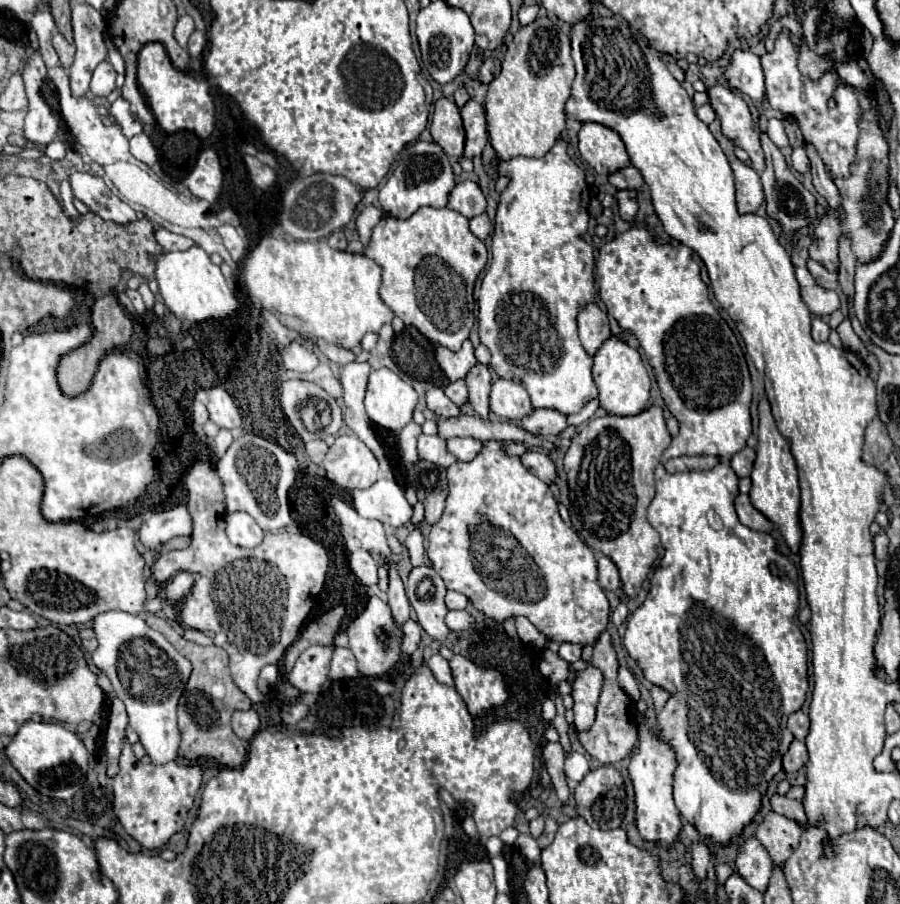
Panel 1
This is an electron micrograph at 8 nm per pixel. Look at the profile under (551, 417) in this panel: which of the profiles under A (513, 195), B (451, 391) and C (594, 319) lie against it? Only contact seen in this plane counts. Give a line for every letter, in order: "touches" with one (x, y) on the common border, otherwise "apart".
A: touches (553, 409)
B: apart
C: apart

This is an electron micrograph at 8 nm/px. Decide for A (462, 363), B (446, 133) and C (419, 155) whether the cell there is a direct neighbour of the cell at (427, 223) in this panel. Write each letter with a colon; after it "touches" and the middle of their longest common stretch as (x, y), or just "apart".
A: touches (452, 349)
B: apart
C: touches (415, 212)

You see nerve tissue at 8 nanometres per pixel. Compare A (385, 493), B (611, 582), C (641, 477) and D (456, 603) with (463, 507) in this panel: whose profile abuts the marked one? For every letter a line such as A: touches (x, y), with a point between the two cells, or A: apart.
A: apart
B: touches (597, 574)
C: touches (582, 539)
D: touches (460, 592)

